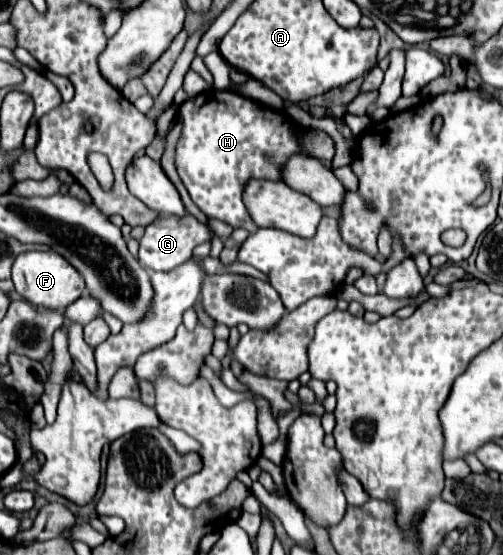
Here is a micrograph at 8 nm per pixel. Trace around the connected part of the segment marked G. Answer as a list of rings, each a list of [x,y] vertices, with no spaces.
[[[162,214],[158,216],[156,222],[152,222],[142,240],[140,240],[140,264],[146,268],[146,270],[162,270],[162,272],[168,272],[180,264],[184,264],[188,258],[192,258],[192,250],[198,246],[198,244],[204,244],[204,242],[210,242],[214,236],[214,230],[202,222],[198,222],[192,214],[184,214],[184,218],[176,218],[172,214]]]

